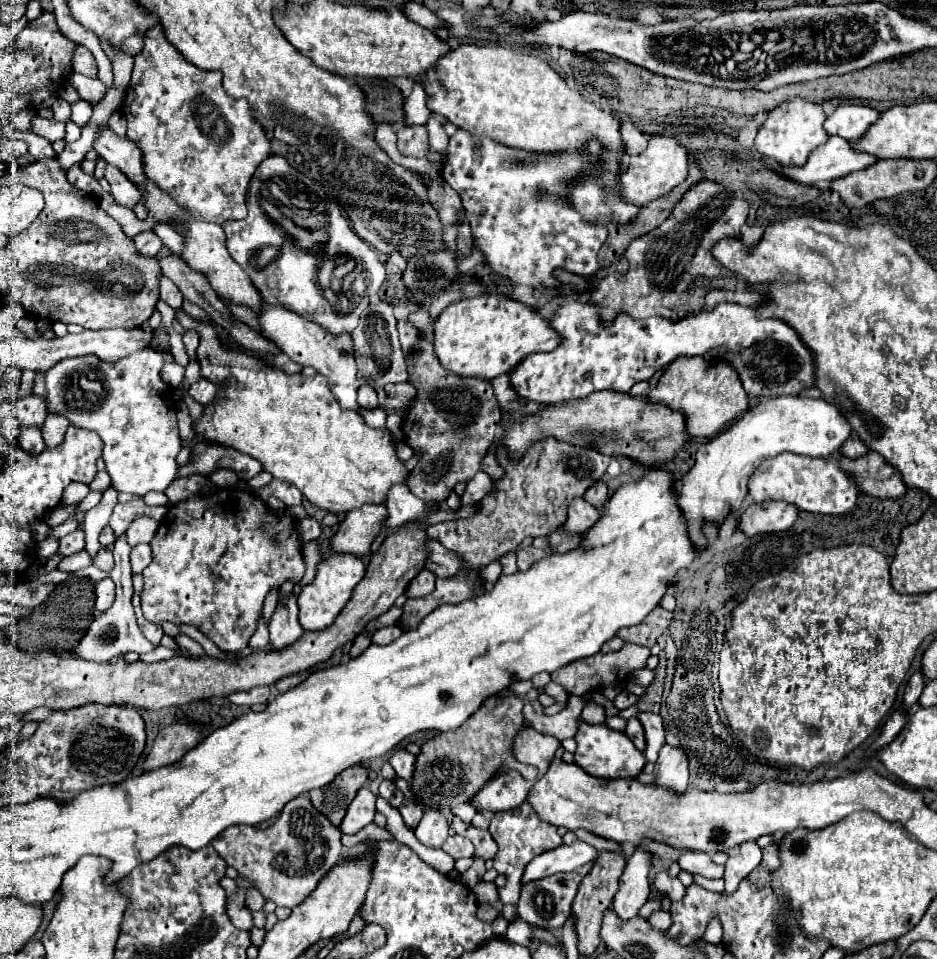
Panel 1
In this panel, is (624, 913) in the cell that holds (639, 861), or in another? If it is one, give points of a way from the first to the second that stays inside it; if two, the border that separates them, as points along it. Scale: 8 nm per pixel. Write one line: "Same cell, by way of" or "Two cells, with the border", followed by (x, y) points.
Same cell, by way of (619, 909)

